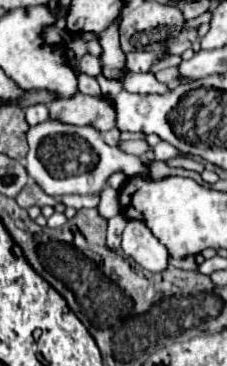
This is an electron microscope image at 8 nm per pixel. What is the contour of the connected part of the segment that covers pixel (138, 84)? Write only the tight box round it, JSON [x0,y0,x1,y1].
[124,73,168,93]

